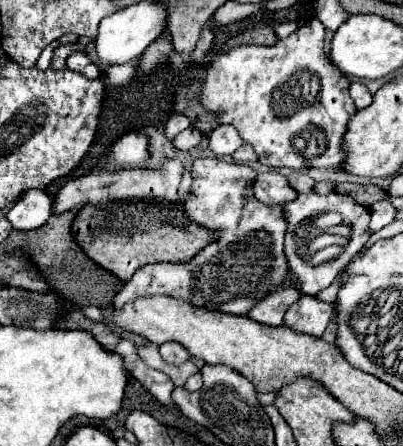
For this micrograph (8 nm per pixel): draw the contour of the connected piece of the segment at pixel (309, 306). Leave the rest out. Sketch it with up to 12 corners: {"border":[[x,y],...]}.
{"border":[[304,295],[284,323],[312,337],[322,337],[334,307]]}

